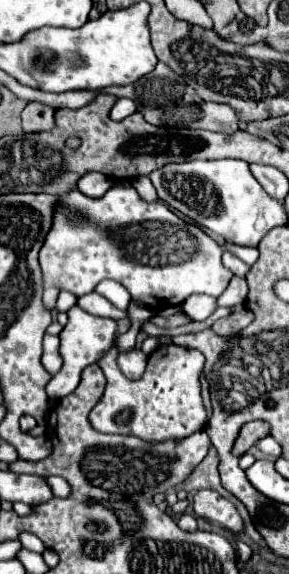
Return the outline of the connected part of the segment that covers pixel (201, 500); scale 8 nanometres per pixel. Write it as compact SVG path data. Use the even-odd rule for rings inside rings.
M199 489L195 495L195 513L199 517L213 519L225 527L229 527L235 533L243 533L243 521L235 509L235 505L227 499L223 499L213 489Z

